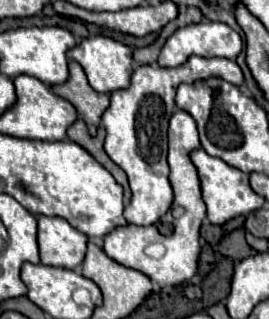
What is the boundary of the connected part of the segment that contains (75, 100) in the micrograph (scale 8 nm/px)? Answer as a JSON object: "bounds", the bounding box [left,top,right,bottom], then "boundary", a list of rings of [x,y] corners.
{"bounds":[53,60,109,136],"boundary":[[[69,60],[69,80],[53,86],[53,92],[77,108],[79,118],[83,118],[89,128],[89,134],[95,136],[101,116],[109,108],[109,96],[99,94],[89,86],[83,68],[75,60]]]}

